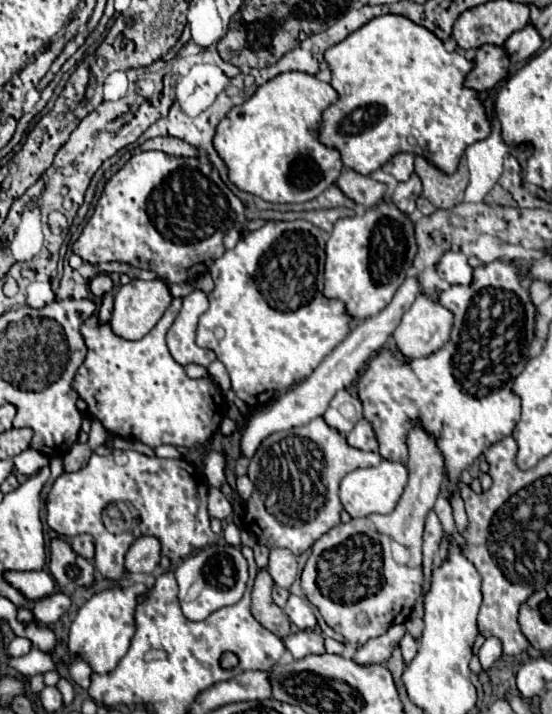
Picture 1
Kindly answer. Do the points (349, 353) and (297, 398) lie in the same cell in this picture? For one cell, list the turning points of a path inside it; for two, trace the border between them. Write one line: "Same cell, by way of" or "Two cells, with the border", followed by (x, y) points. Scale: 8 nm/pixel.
Same cell, by way of (346, 351)

